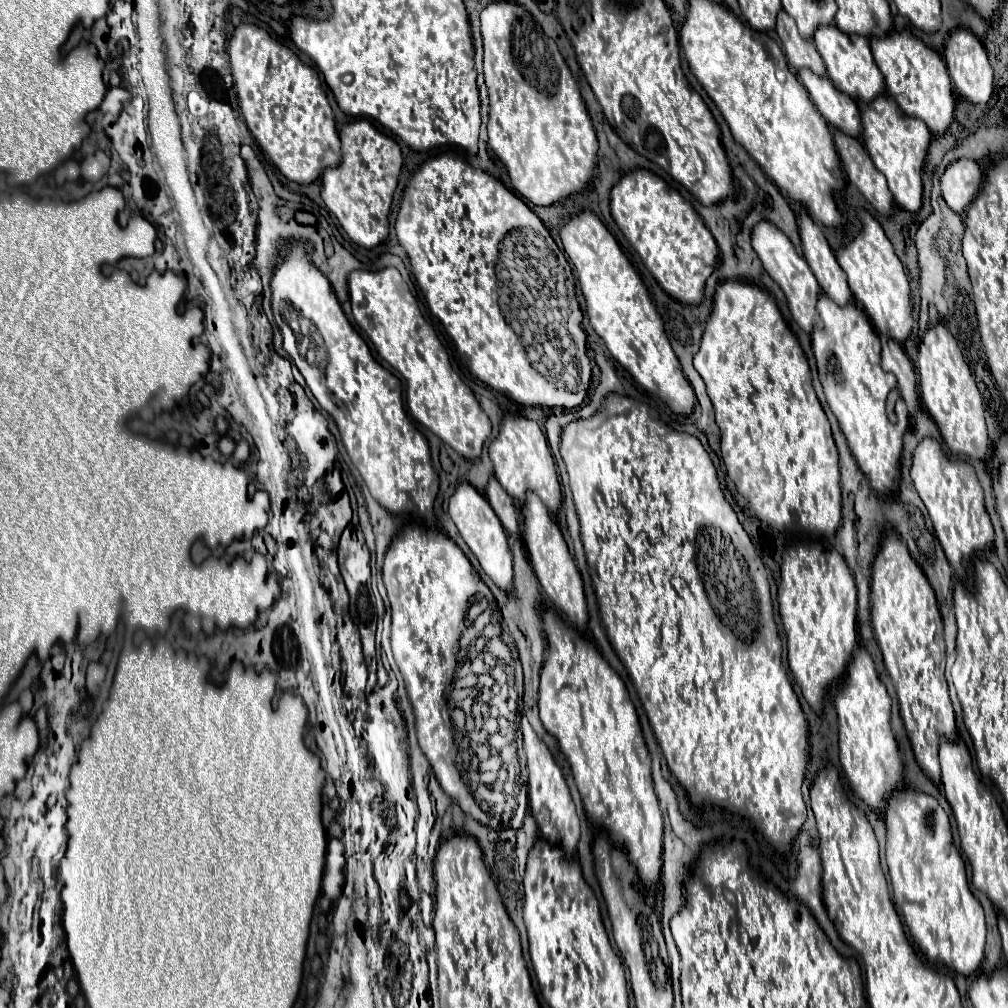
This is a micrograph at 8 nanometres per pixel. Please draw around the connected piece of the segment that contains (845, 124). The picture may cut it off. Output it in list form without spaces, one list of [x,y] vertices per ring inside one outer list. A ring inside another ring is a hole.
[[[798,70],[798,78],[828,124],[842,130],[844,134],[860,136],[860,110],[854,98],[842,94],[828,76],[816,76],[812,70]]]

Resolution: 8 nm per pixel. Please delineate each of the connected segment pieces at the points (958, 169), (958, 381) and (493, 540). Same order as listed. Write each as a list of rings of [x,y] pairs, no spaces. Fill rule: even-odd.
[[[960,158],[952,162],[940,178],[942,196],[954,212],[962,214],[964,208],[974,200],[980,182],[982,182],[980,166],[974,160]]]
[[[934,304],[930,306],[928,330],[918,348],[916,368],[920,374],[922,402],[928,410],[928,414],[938,424],[946,446],[954,454],[964,454],[964,456],[970,456],[976,460],[984,460],[988,446],[990,446],[986,422],[984,422],[984,400],[982,400],[976,380],[974,380],[974,374],[970,372],[970,368],[958,348],[956,338],[944,326],[942,316],[938,314]]]
[[[460,482],[456,486],[456,492],[452,494],[452,498],[448,502],[448,514],[454,520],[460,536],[464,538],[464,542],[468,544],[472,554],[478,558],[482,570],[502,590],[510,592],[512,590],[512,554],[508,548],[508,538],[506,538],[506,532],[502,528],[502,522],[498,520],[498,516],[494,514],[492,506],[486,502],[486,498],[482,498],[472,484]]]

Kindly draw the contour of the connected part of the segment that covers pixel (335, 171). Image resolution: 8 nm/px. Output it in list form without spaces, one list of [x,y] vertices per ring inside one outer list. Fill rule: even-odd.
[[[368,120],[346,124],[340,130],[340,140],[342,162],[322,172],[322,200],[358,246],[374,248],[388,238],[388,216],[402,170],[402,152],[392,138]]]

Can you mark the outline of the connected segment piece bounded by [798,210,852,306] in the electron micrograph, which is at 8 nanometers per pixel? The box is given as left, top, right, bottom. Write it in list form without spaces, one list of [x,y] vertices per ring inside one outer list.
[[[806,210],[800,212],[798,218],[798,232],[802,240],[802,252],[812,268],[822,292],[830,296],[838,306],[846,306],[852,302],[850,286],[846,282],[846,274],[836,262],[836,256],[824,238],[822,230],[816,226],[816,222],[810,218]]]

